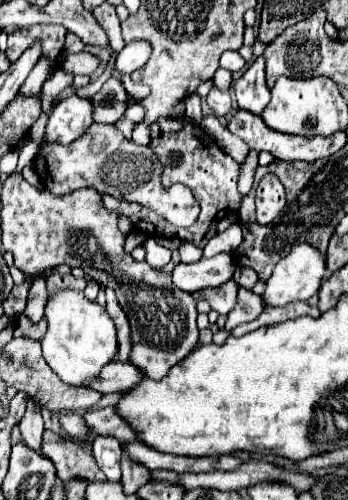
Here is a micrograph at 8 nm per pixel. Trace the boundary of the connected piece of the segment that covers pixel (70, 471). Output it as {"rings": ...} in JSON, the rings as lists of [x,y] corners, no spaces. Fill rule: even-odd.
{"rings":[[[44,431],[42,451],[56,465],[58,477],[64,483],[70,479],[84,479],[88,483],[106,481],[104,473],[98,469],[94,457],[86,449],[68,441],[66,437],[62,437],[58,433]]]}

